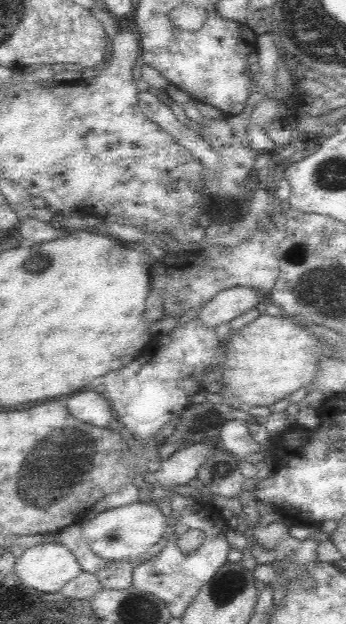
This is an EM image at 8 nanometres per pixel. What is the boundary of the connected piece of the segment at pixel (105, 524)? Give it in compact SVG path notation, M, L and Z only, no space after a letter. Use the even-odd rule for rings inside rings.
M140 502L122 505L98 513L93 519L80 523L83 539L89 544L95 555L110 561L123 559L144 559L150 555L150 549L162 537L168 526L168 518L163 515L158 506L151 502Z

